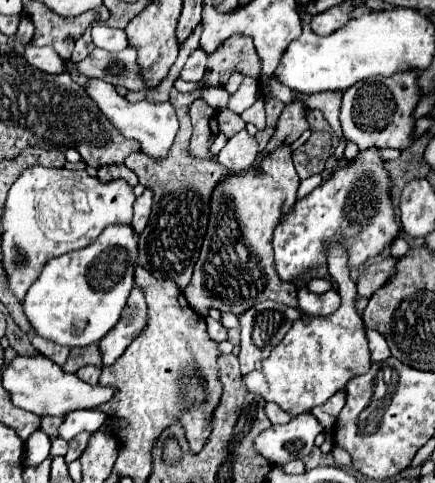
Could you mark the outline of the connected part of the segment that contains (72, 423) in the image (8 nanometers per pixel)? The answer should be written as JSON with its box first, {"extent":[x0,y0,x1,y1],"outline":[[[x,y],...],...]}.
{"extent":[59,410,109,440],"outline":[[[83,410],[83,412],[71,412],[63,418],[59,426],[59,438],[71,440],[73,436],[81,432],[97,432],[101,424],[109,418],[107,412],[101,410]]]}

